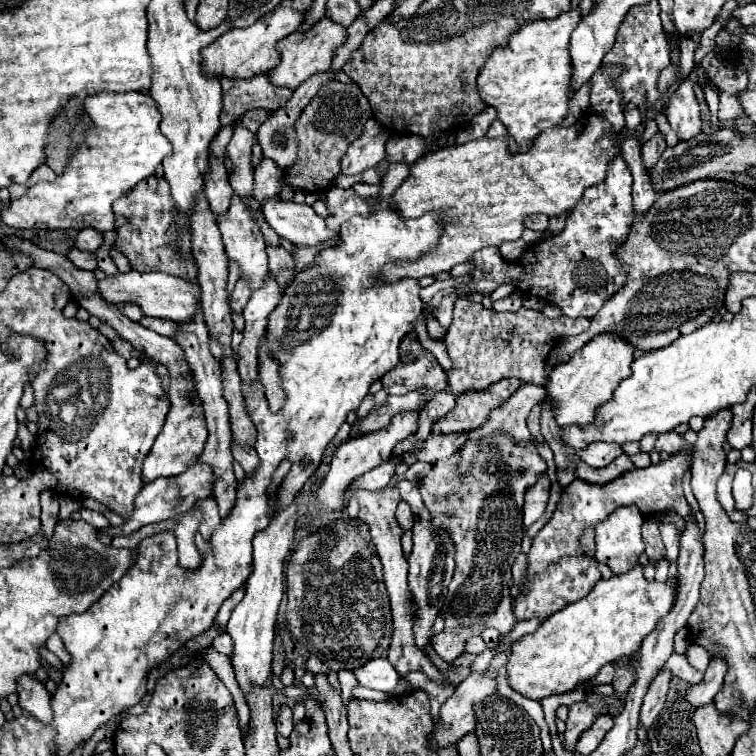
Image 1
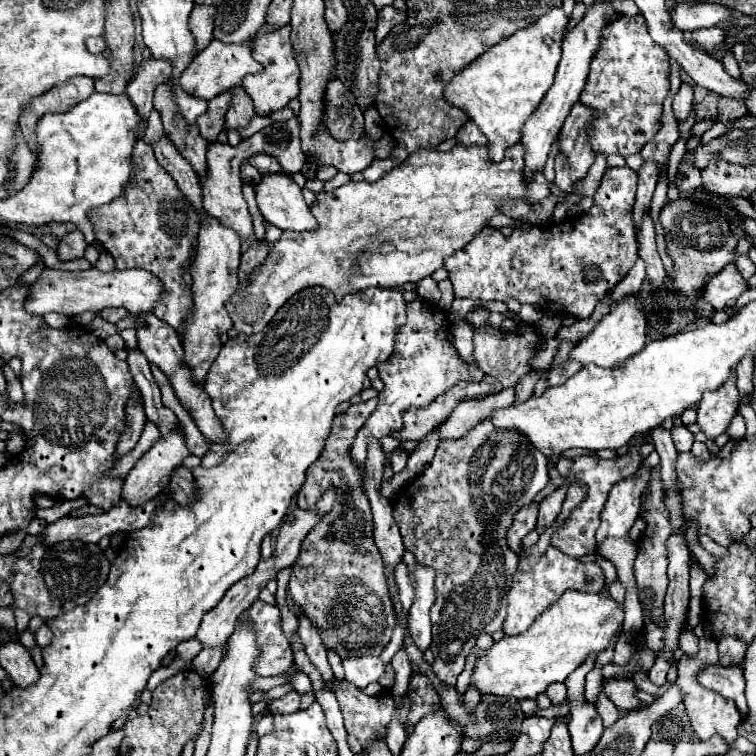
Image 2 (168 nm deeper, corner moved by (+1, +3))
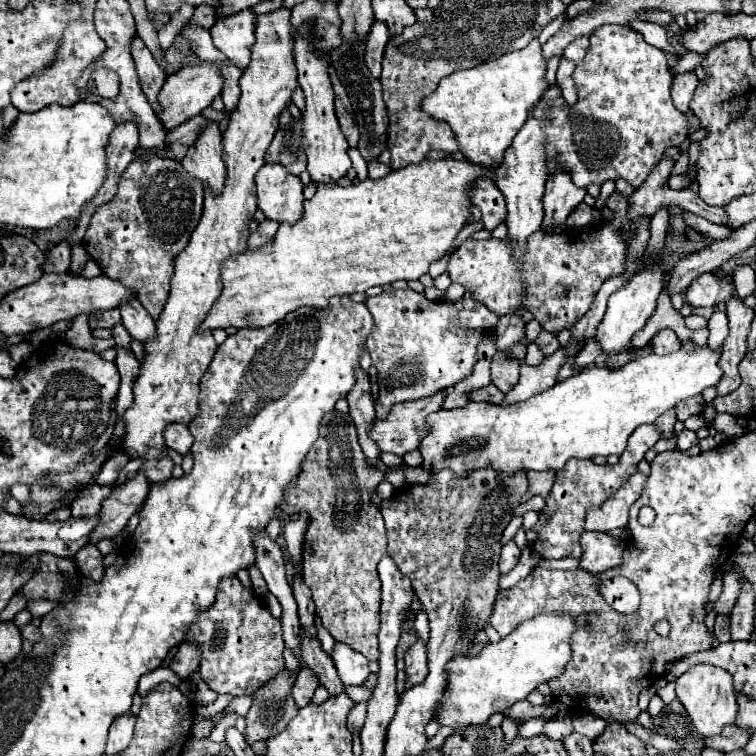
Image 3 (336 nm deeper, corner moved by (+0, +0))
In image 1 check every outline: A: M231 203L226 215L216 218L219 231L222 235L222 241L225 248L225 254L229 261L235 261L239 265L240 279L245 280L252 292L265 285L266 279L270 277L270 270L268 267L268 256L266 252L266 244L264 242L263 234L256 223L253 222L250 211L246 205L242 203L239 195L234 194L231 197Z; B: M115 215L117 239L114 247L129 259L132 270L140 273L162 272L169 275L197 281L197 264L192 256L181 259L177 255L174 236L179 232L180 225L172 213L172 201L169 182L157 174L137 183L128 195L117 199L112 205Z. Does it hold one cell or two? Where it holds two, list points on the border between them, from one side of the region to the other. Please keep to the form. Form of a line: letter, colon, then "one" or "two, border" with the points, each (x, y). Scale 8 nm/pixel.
A: one
B: one

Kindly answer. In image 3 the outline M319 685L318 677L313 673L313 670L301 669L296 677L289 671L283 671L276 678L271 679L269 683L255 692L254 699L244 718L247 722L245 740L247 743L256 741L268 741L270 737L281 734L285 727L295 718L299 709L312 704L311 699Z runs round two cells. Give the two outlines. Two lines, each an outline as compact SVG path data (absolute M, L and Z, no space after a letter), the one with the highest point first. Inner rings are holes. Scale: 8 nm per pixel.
M301 669L299 675L295 677L291 696L299 709L312 704L311 699L319 685L318 677L313 670Z
M283 671L253 694L253 705L244 716L247 743L268 741L270 737L281 734L295 718L299 708L291 696L294 680L293 674Z

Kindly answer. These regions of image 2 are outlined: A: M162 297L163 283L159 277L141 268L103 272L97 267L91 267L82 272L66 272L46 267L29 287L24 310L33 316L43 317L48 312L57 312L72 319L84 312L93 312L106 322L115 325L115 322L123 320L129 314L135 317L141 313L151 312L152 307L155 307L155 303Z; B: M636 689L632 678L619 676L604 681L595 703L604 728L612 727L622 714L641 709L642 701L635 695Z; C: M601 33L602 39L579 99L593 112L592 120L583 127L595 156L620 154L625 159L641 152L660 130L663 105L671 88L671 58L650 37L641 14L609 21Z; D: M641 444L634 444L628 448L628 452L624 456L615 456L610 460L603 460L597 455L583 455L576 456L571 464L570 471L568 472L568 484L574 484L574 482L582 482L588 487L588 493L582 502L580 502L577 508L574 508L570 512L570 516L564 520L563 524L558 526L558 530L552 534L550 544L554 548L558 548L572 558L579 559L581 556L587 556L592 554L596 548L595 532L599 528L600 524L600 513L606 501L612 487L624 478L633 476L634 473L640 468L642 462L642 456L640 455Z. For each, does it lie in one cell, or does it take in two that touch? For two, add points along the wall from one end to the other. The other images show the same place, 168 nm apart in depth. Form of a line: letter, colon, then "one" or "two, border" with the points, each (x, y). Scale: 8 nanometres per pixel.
A: two, border (129, 313), (122, 306), (111, 306), (104, 308), (99, 314)
B: two, border (603, 690), (603, 693), (622, 713)
C: one
D: one

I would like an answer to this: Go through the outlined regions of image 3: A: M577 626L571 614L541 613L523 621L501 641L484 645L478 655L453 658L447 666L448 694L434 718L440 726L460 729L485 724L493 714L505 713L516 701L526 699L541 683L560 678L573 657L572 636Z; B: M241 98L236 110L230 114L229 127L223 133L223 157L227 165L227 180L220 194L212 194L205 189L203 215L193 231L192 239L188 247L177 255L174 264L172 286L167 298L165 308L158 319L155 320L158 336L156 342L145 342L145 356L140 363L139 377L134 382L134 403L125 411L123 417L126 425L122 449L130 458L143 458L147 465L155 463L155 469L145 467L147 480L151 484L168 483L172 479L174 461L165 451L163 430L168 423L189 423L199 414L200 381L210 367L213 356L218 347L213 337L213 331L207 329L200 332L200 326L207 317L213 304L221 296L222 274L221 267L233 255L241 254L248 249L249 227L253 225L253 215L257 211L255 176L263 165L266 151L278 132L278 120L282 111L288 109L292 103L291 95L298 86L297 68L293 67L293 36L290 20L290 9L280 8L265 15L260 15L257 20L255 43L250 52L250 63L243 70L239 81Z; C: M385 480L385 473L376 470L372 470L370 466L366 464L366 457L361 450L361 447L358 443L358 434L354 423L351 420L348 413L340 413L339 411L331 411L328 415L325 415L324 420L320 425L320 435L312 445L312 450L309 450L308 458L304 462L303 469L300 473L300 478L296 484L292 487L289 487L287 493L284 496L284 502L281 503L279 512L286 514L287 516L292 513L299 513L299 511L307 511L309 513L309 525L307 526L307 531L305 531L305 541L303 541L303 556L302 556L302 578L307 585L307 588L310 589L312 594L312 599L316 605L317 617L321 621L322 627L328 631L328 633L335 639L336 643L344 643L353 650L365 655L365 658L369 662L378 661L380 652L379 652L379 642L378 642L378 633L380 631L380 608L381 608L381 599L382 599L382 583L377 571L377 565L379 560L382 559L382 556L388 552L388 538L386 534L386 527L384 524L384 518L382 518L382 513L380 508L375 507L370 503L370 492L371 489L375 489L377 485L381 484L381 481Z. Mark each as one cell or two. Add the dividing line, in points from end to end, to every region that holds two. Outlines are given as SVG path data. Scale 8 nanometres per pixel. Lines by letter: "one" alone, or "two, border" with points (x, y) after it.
A: one
B: one
C: one

